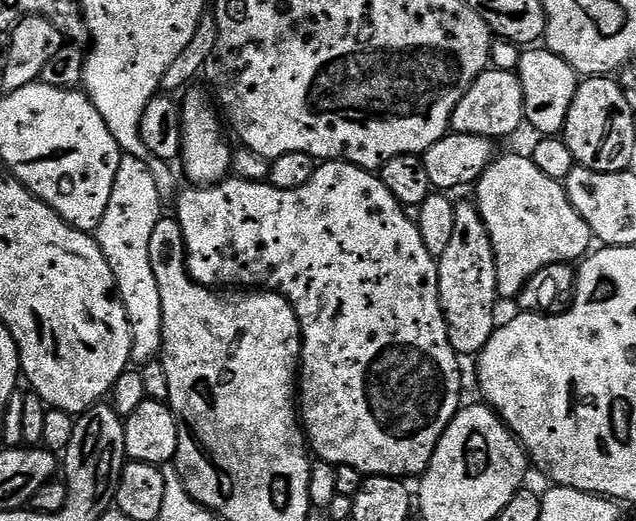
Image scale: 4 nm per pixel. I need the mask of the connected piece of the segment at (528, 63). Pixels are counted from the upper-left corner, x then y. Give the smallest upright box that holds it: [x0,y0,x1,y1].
[515,49,579,137]

